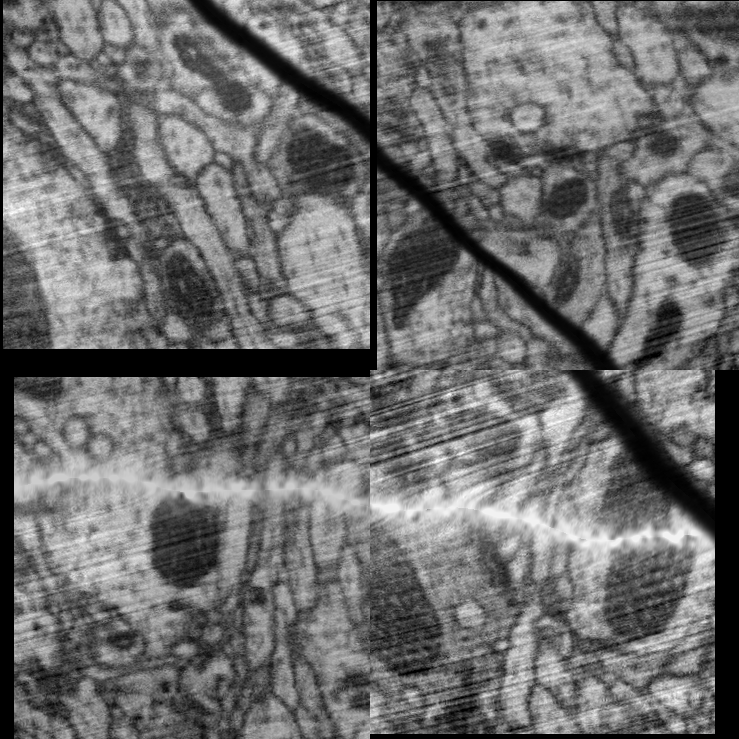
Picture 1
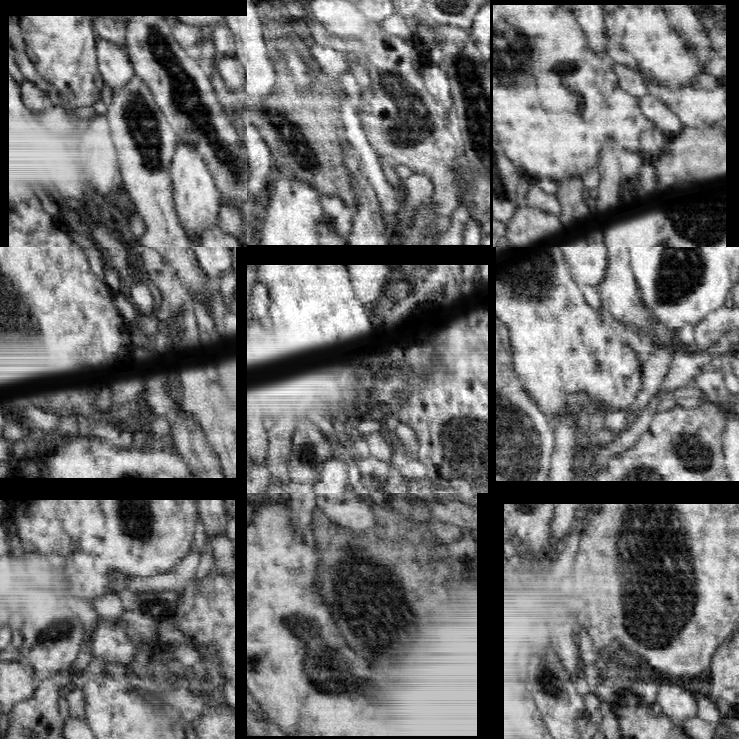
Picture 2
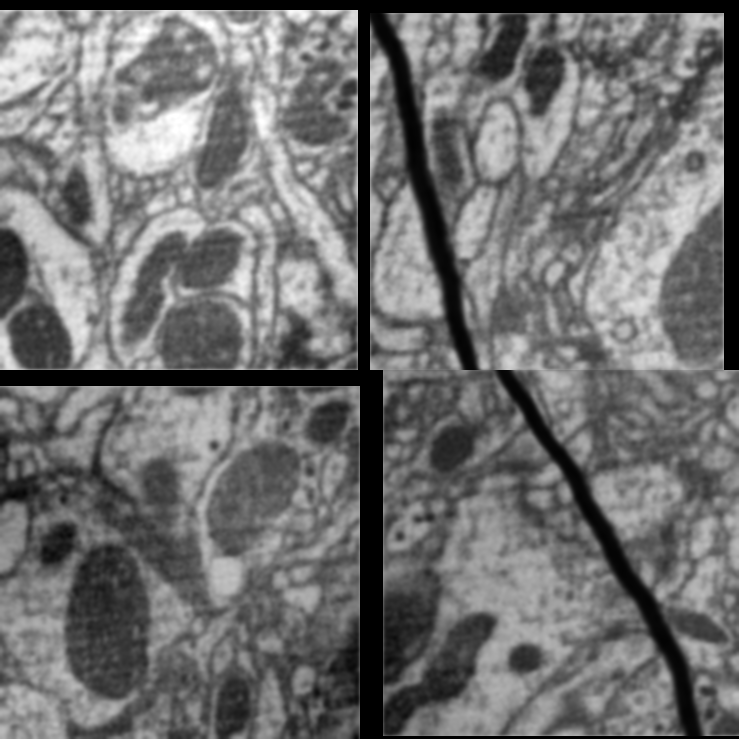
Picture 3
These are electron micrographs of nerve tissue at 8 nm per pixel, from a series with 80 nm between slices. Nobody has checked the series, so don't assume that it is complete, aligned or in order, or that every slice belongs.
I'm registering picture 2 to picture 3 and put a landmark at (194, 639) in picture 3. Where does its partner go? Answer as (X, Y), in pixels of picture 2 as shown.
(576, 598)

